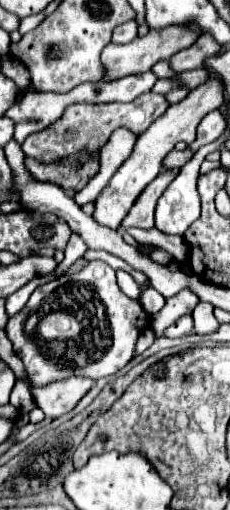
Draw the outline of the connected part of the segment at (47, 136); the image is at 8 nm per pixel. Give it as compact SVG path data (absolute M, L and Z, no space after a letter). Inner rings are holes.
M146 92L130 104L74 104L68 106L62 118L54 122L50 128L38 134L30 134L22 144L22 152L28 158L38 158L38 162L60 162L62 158L72 158L76 154L86 154L88 158L94 158L108 142L114 130L128 128L130 132L140 136L158 116L166 112L166 108L166 98L154 92Z

